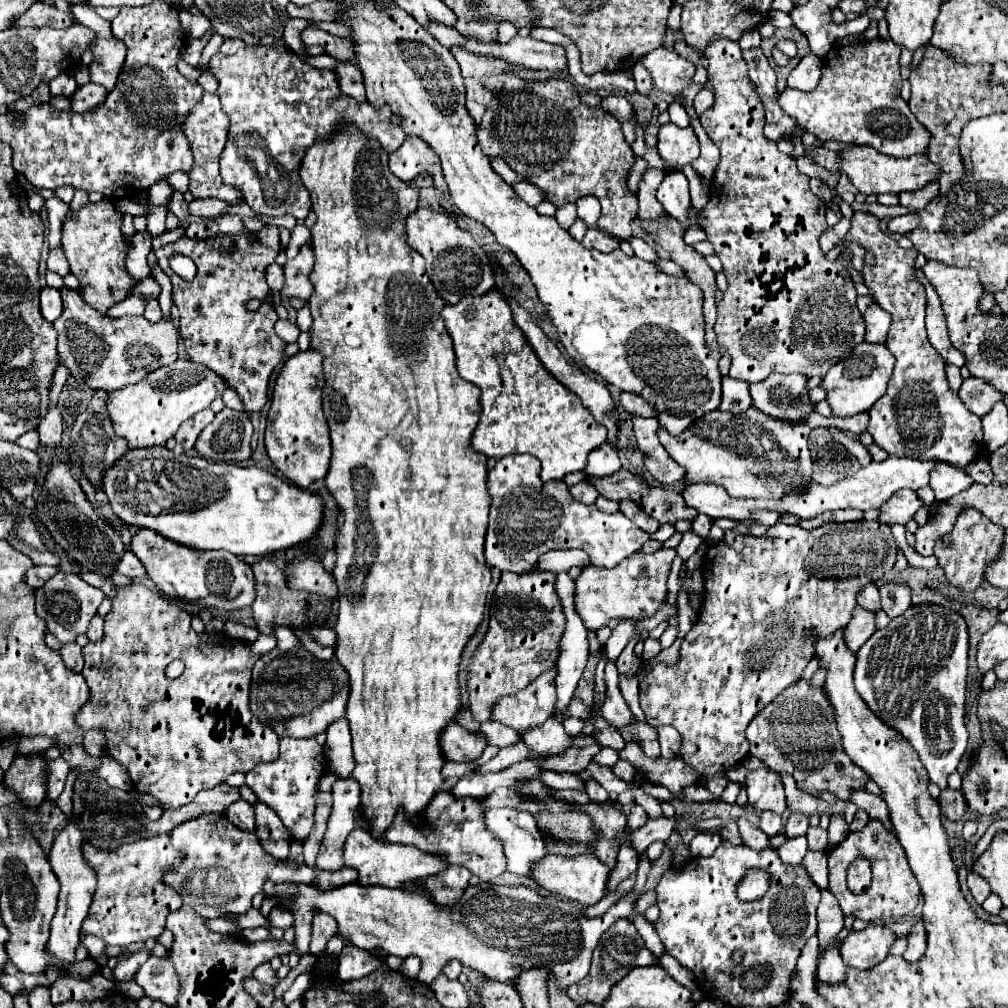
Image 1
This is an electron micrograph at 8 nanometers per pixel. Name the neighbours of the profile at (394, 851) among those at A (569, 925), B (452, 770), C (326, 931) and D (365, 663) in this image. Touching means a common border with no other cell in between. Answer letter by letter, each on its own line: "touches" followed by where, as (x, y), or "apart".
A: touches (377, 885)
B: apart
C: apart
D: touches (372, 834)

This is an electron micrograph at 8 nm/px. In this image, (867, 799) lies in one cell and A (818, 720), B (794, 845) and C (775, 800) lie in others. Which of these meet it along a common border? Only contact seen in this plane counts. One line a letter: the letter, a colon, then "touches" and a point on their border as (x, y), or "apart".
A: touches (856, 790)
B: apart
C: apart

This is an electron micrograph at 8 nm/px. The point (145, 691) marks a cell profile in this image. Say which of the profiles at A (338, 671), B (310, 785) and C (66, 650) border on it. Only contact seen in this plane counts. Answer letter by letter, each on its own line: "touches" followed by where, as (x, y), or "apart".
A: touches (249, 705)
B: touches (267, 761)
C: touches (82, 659)

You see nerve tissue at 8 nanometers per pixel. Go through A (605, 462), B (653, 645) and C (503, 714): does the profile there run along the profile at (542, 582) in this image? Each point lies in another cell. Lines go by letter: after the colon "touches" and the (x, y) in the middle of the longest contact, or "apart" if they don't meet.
A: apart
B: apart
C: touches (516, 692)

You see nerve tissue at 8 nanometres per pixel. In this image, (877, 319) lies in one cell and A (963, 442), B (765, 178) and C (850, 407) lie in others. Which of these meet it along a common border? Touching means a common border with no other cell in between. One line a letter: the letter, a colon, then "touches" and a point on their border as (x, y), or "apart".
A: touches (880, 306)
B: touches (864, 326)
C: touches (874, 342)

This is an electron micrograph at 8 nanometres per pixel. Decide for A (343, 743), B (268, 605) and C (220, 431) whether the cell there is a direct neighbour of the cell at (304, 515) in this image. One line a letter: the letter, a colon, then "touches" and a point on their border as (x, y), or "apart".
A: apart
B: touches (270, 554)
C: touches (215, 461)

